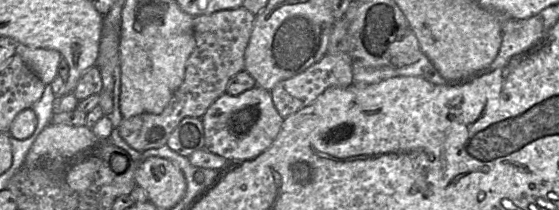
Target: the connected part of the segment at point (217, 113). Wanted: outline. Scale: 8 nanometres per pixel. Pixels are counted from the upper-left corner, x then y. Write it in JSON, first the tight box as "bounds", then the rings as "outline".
{"bounds":[200,86,284,161],"outline":[[[257,86],[237,96],[222,94],[200,119],[204,128],[204,148],[228,161],[249,160],[267,150],[284,120],[273,104],[270,91]]]}

